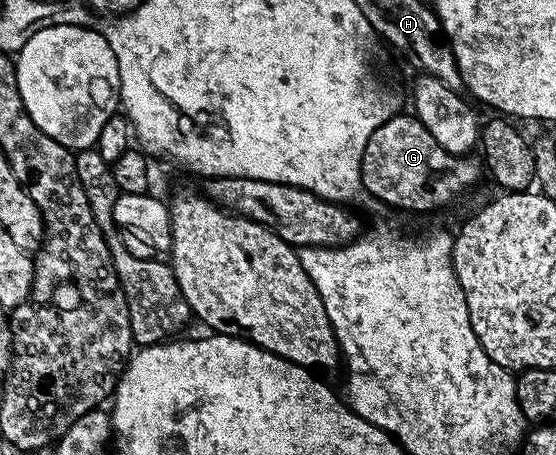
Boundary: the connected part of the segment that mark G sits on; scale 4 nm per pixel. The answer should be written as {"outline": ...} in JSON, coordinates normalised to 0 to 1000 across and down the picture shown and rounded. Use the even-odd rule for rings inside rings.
{"outline":[[[710,251],[698,268],[691,268],[676,286],[676,295],[669,295],[669,303],[662,303],[662,321],[655,321],[655,347],[651,349],[651,409],[653,415],[662,424],[667,422],[676,437],[687,448],[703,448],[709,457],[739,457],[745,466],[773,466],[779,457],[795,457],[800,448],[809,448],[815,444],[822,431],[831,431],[853,402],[860,396],[860,365],[863,374],[863,360],[851,341],[840,338],[836,343],[822,343],[813,338],[806,330],[799,330],[784,312],[784,303],[777,303],[777,295],[770,295],[770,286],[754,268],[752,257],[743,251],[732,251],[732,255],[723,255],[725,251]]]}

